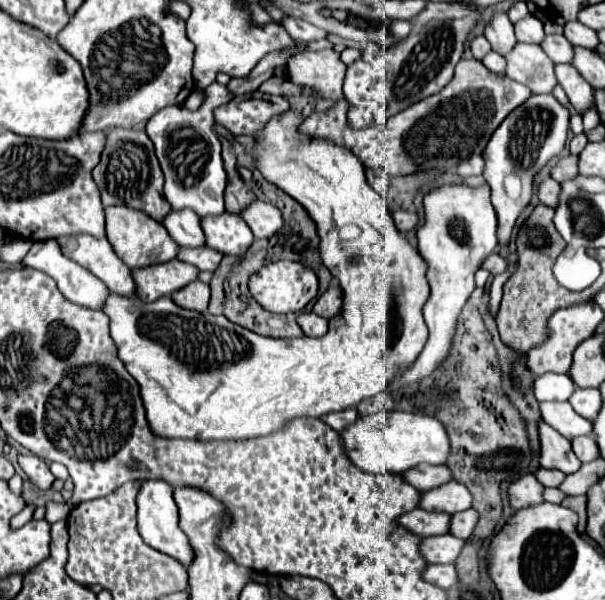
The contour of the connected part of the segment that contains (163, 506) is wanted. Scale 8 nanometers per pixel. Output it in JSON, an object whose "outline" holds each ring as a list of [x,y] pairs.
{"outline":[[[144,480],[140,482],[140,492],[136,498],[138,504],[138,532],[144,538],[144,542],[176,560],[180,560],[184,566],[192,562],[192,548],[188,544],[188,538],[178,526],[178,508],[172,498],[172,486],[166,480]]]}

